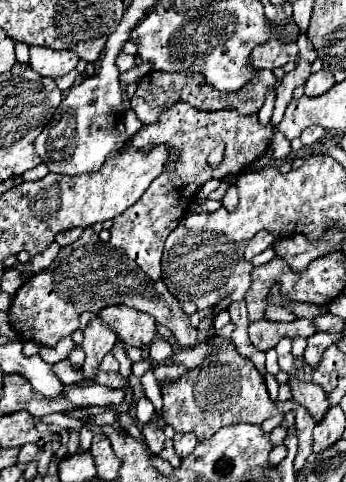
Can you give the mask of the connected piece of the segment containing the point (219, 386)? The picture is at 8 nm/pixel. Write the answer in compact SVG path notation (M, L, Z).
M227 345L223 349L219 349L215 355L209 355L197 369L191 369L187 375L181 377L181 381L177 383L171 383L171 385L165 385L163 389L163 419L177 431L177 433L187 433L187 431L193 431L197 435L197 441L205 441L209 437L213 437L221 427L225 425L235 425L235 423L263 423L265 419L273 417L273 415L279 415L279 413L289 413L293 411L295 413L295 429L297 429L297 439L299 439L299 445L297 445L297 457L295 459L301 459L299 463L303 463L303 459L309 457L309 453L313 451L311 445L313 445L313 417L309 417L309 411L293 401L273 401L265 389L265 381L263 377L259 375L259 371L255 369L255 365L239 355L239 351L235 349L235 345Z

